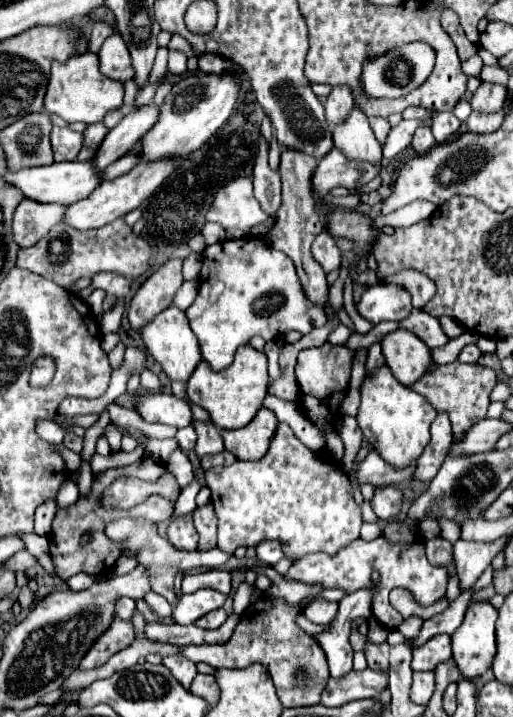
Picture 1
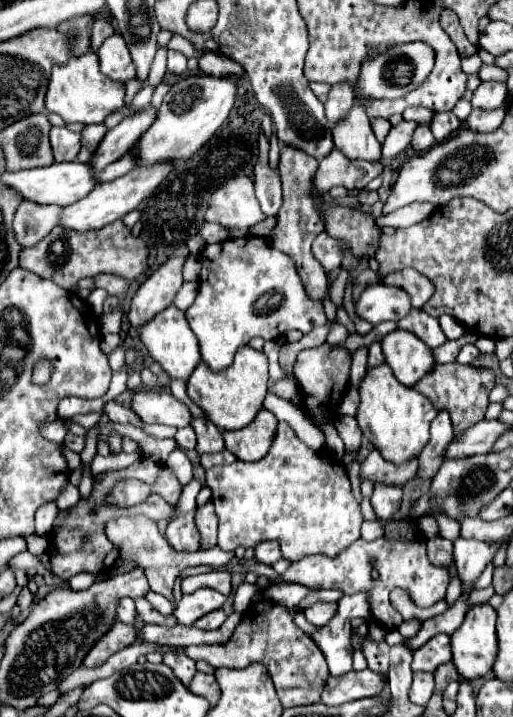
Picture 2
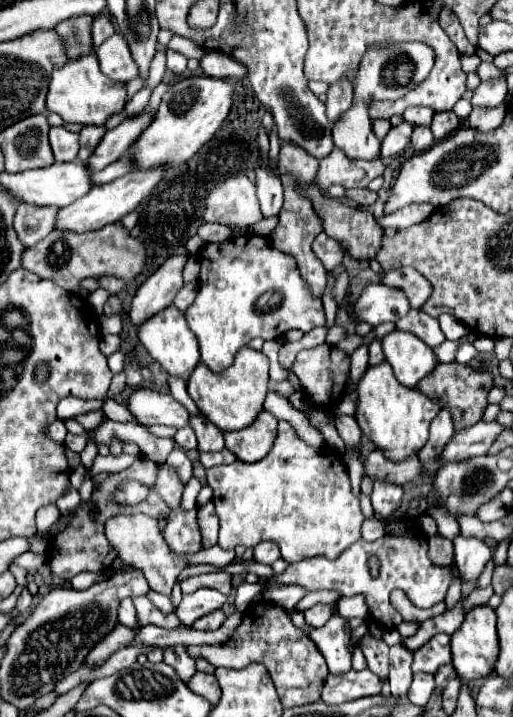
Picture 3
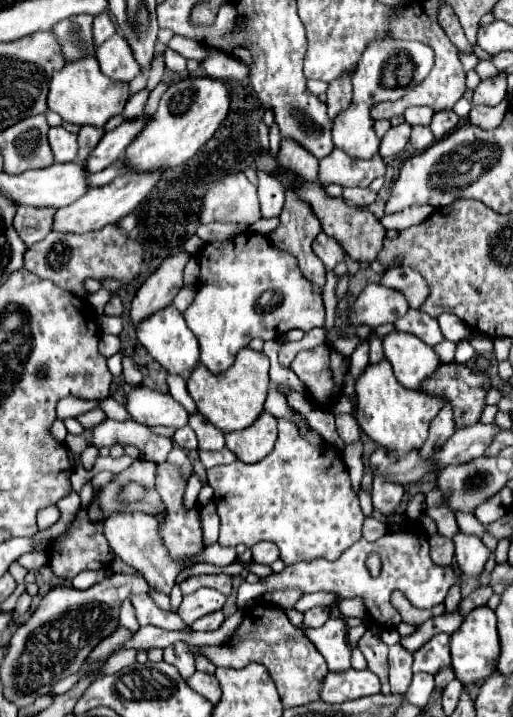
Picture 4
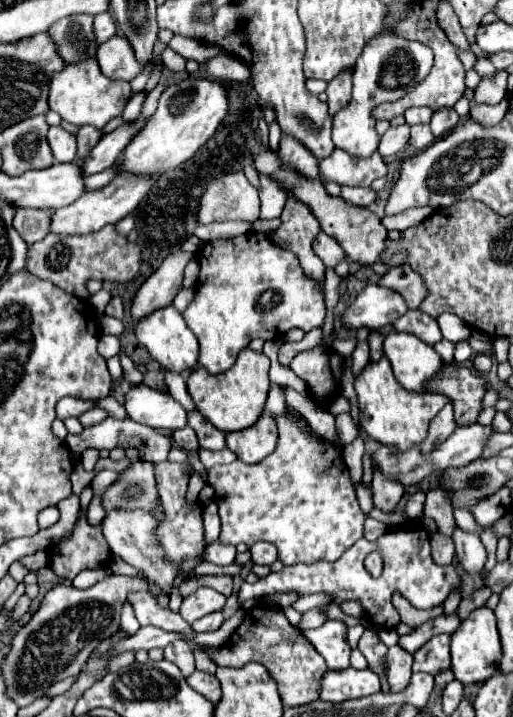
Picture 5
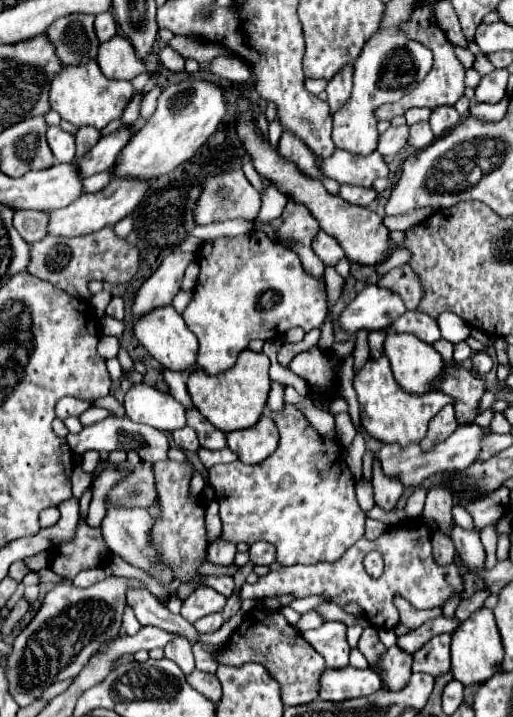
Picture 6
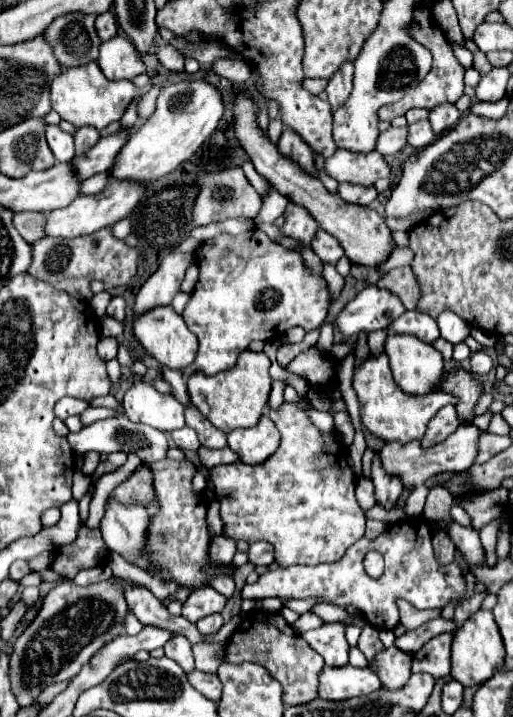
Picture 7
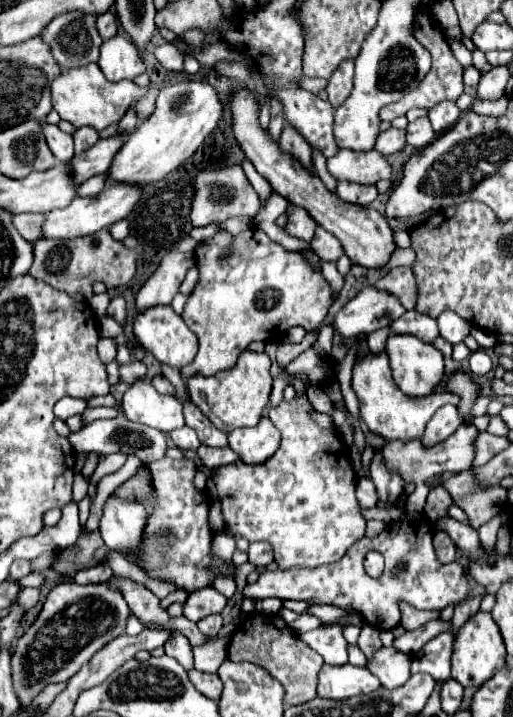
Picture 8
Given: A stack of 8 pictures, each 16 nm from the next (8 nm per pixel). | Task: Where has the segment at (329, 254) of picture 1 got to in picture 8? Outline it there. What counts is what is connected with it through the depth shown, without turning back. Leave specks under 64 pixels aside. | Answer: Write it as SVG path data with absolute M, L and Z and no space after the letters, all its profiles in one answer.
M316 228L316 236L312 240L312 250L320 256L320 260L324 262L338 262L338 258L344 254L340 242L328 234L324 228Z

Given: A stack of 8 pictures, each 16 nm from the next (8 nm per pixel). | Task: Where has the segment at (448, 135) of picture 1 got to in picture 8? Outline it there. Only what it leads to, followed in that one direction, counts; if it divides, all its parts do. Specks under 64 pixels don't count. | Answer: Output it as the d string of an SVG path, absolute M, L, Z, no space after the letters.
M440 102L434 108L428 110L428 118L432 122L432 128L436 134L446 132L448 128L452 128L456 124L456 120L460 118L460 110L456 108L454 102Z

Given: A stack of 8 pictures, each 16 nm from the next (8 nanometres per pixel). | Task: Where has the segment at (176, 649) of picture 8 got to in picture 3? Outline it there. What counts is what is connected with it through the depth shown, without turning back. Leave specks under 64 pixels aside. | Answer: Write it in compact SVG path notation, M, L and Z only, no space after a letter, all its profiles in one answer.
M186 646L168 648L168 650L164 652L164 662L176 670L178 678L180 678L184 684L188 684L190 678L196 674L196 664L194 664L194 660L186 654Z

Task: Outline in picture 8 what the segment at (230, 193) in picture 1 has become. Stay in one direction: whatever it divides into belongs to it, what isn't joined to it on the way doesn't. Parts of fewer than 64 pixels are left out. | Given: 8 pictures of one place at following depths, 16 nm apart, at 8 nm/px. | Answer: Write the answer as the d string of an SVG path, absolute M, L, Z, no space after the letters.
M240 166L220 168L220 170L212 170L212 172L208 172L208 170L198 172L194 186L196 186L196 196L194 196L194 202L192 202L192 224L194 226L224 222L224 220L236 218L236 216L254 218L258 214L260 206L262 206L256 190L248 182L248 178L244 176Z

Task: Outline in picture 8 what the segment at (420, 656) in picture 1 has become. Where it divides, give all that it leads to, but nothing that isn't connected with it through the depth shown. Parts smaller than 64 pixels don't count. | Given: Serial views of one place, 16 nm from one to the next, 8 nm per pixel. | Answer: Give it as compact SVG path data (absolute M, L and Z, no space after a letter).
M442 632L432 638L416 656L412 656L412 674L426 672L434 680L446 680L450 676L454 632Z

